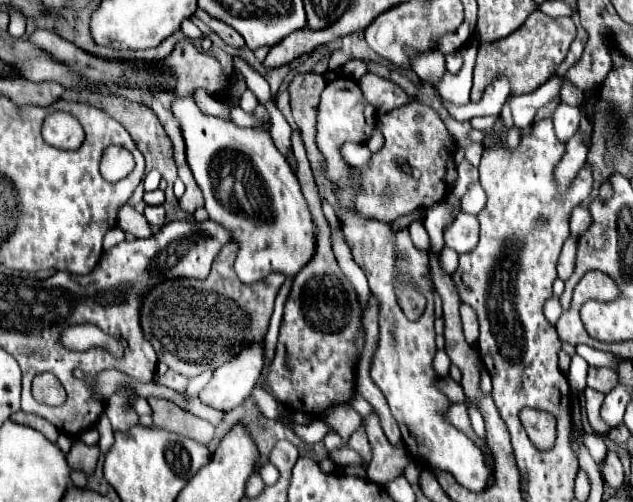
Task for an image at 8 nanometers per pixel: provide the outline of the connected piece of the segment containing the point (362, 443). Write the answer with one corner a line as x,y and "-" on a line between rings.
359,426
359,428
351,434
347,446
349,446
351,450
355,450
355,452
363,458
365,464
371,462
371,446
369,446
369,440
367,440
367,434
365,434
365,426

